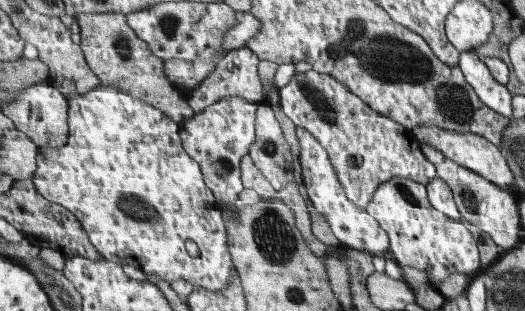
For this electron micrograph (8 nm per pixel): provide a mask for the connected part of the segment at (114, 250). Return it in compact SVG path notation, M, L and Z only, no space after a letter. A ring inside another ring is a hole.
M98 86L92 92L86 94L70 94L70 132L68 144L64 147L40 147L38 154L38 168L33 178L36 183L36 189L40 194L44 195L48 200L65 206L78 217L82 222L82 226L87 230L91 244L96 250L104 256L106 261L116 262L120 266L134 266L143 270L146 274L156 274L166 282L174 282L174 280L187 280L193 286L200 286L212 292L222 292L230 286L232 282L232 270L234 270L234 262L230 256L230 246L228 246L228 229L226 222L222 216L223 209L216 201L215 194L205 183L205 178L199 162L196 162L192 156L184 148L182 142L181 130L182 124L176 122L172 117L158 109L154 105L142 102L141 99L133 100L132 96L126 94L115 86ZM194 242L199 246L200 254L195 257L189 253L187 245Z

